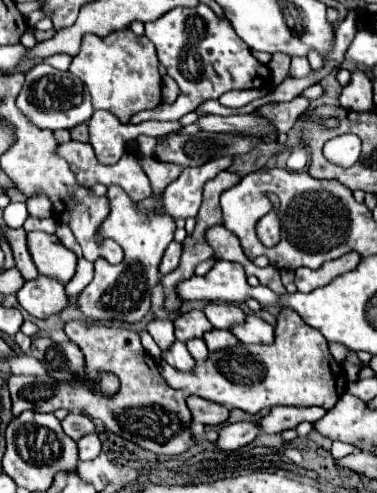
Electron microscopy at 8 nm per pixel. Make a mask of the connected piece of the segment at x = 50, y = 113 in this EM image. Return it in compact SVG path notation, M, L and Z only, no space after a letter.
M38 64L26 74L26 82L22 86L16 104L34 124L38 124L38 128L48 128L48 130L58 130L58 128L70 130L78 124L88 122L90 116L94 114L86 84L82 84L82 80L78 80L78 76L74 76L72 72L62 72L48 64Z

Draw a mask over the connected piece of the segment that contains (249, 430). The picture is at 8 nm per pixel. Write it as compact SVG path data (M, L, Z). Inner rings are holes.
M236 422L220 428L218 448L222 450L238 450L250 444L260 434L260 426L256 422Z

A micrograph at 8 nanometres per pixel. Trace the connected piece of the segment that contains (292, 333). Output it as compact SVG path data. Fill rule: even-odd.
M282 308L276 316L272 344L236 344L210 352L204 362L198 362L188 372L176 370L164 360L156 364L170 388L196 394L228 408L240 408L248 414L274 406L322 406L330 410L348 386L344 368L328 352L324 336L304 324L292 308Z

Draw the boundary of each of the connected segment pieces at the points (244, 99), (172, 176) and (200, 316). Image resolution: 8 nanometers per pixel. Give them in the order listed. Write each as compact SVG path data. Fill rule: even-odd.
M254 90L254 92L226 92L218 98L218 102L222 106L228 106L228 108L242 108L246 104L250 104L252 100L256 98L262 98L266 92L264 90Z
M144 154L140 156L140 164L142 164L146 176L150 178L154 198L158 198L164 192L164 188L182 174L182 168L178 164L164 164L164 162L158 162L152 156L144 156Z
M190 310L174 318L174 336L182 342L190 338L202 338L208 330L212 330L212 324L206 320L202 310Z

